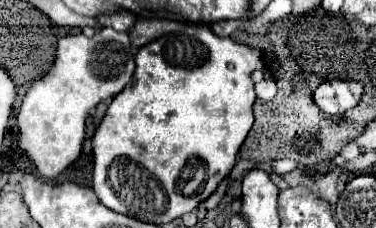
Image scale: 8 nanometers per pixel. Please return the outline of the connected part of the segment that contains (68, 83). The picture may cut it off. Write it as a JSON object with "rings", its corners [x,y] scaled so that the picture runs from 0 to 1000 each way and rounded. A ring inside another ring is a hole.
{"rings":[[[274,118],[242,171],[221,145],[157,171],[141,303],[77,382],[45,504],[56,575],[51,636],[72,662],[109,776],[141,785],[205,706],[226,610],[226,522],[237,487],[295,417],[322,408],[348,355],[354,311],[359,241],[332,136]]]}

